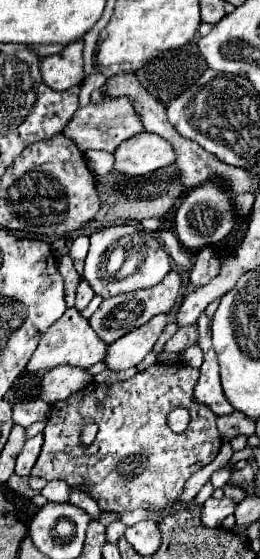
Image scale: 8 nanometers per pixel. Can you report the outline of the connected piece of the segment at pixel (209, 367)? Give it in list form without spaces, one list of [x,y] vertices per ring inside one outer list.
[[[206,312],[198,318],[198,332],[200,332],[200,342],[198,346],[204,352],[204,364],[200,366],[200,378],[194,386],[194,398],[200,404],[206,404],[214,414],[230,414],[232,406],[226,402],[220,386],[219,365],[216,354],[212,350],[212,340],[208,332],[208,316]]]

